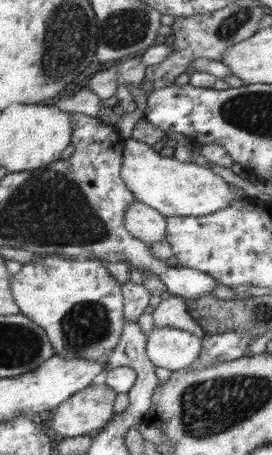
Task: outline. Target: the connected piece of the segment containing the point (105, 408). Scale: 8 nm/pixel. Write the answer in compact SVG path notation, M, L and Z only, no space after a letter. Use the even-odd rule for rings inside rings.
M104 382L92 383L45 418L52 422L52 431L59 438L90 435L108 425L116 415L113 411L116 396L116 391Z

